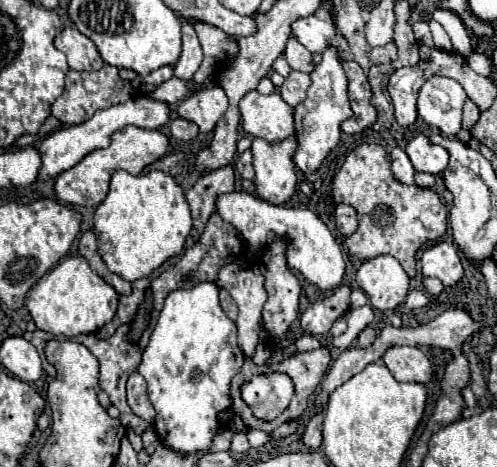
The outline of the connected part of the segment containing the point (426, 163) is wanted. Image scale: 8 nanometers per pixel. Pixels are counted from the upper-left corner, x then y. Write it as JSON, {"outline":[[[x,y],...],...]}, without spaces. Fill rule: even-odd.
{"outline":[[[416,135],[408,145],[406,153],[412,159],[416,171],[438,175],[448,165],[448,151],[440,145],[434,145],[426,135]]]}

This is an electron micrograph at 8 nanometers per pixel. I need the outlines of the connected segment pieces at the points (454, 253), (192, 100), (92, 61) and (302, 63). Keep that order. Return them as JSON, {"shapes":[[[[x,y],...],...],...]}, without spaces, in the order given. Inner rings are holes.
{"shapes":[[[[448,241],[436,243],[434,247],[426,249],[420,257],[420,267],[424,277],[436,277],[442,281],[444,287],[450,289],[456,287],[464,277],[458,249]]],[[[204,87],[188,95],[178,105],[178,115],[196,123],[202,133],[210,133],[228,109],[228,97],[222,87]]],[[[66,27],[54,39],[54,45],[68,57],[70,69],[96,71],[96,69],[102,69],[104,65],[96,45],[86,35],[82,35],[76,27]]],[[[290,37],[288,43],[286,43],[286,51],[284,51],[284,57],[288,61],[288,65],[296,71],[304,71],[304,73],[312,73],[314,69],[314,63],[312,63],[312,55],[310,51],[296,39],[296,37]]]]}

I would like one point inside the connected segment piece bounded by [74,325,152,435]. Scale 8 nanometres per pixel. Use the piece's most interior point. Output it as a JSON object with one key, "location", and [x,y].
{"location":[118,358]}

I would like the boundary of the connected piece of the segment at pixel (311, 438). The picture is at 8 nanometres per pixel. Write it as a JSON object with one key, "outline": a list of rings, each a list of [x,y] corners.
{"outline":[[[318,411],[306,425],[306,431],[304,431],[304,445],[308,449],[318,449],[320,443],[322,443],[322,421],[324,421],[324,413]]]}

